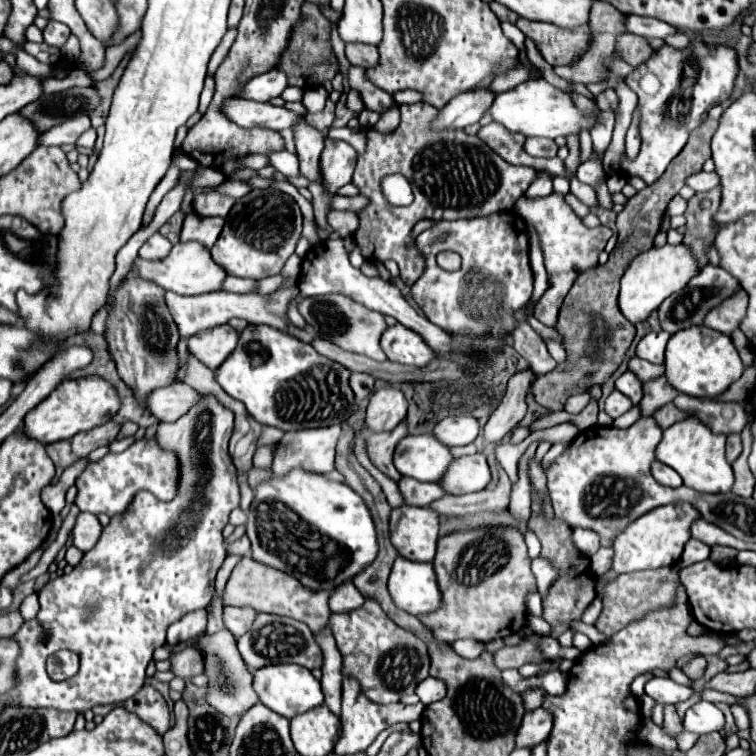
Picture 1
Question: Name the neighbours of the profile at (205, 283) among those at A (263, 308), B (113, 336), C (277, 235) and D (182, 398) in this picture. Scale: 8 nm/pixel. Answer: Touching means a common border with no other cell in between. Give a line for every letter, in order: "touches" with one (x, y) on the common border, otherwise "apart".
A: touches (193, 294)
B: touches (148, 280)
C: touches (217, 263)
D: apart

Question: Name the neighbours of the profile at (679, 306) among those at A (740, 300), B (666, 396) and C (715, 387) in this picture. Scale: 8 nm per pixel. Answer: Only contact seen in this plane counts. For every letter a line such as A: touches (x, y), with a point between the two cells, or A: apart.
A: touches (719, 305)
B: apart
C: touches (685, 328)

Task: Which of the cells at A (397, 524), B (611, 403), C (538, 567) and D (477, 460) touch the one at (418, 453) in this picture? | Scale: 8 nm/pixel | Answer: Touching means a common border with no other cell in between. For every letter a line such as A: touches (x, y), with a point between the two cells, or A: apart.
A: apart
B: apart
C: apart
D: touches (446, 471)

